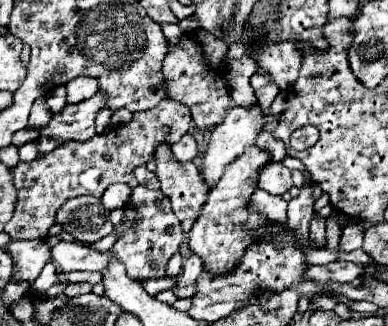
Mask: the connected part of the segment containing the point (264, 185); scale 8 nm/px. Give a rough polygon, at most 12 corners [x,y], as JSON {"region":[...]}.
{"region":[[268,162],[258,172],[258,186],[270,194],[292,188],[290,170]]}

